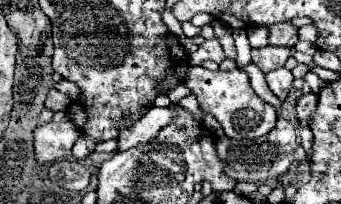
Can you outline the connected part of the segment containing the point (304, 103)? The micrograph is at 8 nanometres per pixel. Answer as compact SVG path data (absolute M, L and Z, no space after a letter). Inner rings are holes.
M307 93L297 101L297 117L303 123L309 123L311 113L317 109L317 95L315 93Z

